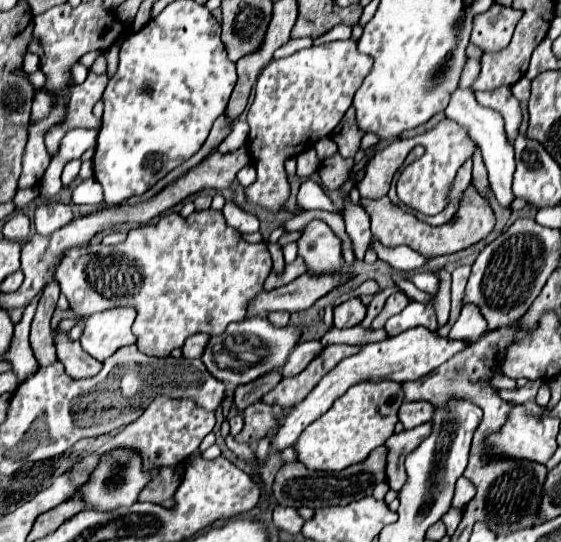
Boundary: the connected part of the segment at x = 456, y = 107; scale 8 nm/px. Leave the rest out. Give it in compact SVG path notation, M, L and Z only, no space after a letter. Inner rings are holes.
M456 89L450 97L450 103L446 107L446 117L456 121L460 127L464 127L468 131L468 135L472 137L474 143L480 145L482 155L484 155L484 163L488 173L488 180L491 189L496 195L496 199L500 201L500 205L508 207L510 201L514 199L512 195L512 180L515 171L515 155L513 146L506 141L506 133L504 133L504 121L498 113L494 113L494 109L486 109L482 107L472 89Z

